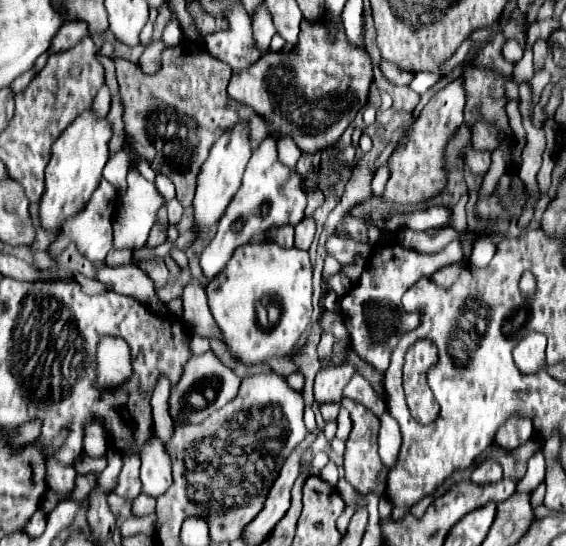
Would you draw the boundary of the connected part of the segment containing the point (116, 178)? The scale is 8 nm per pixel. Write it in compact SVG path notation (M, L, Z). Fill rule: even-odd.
M118 151L112 155L104 167L104 179L110 181L116 189L126 189L126 173L128 173L128 155Z

